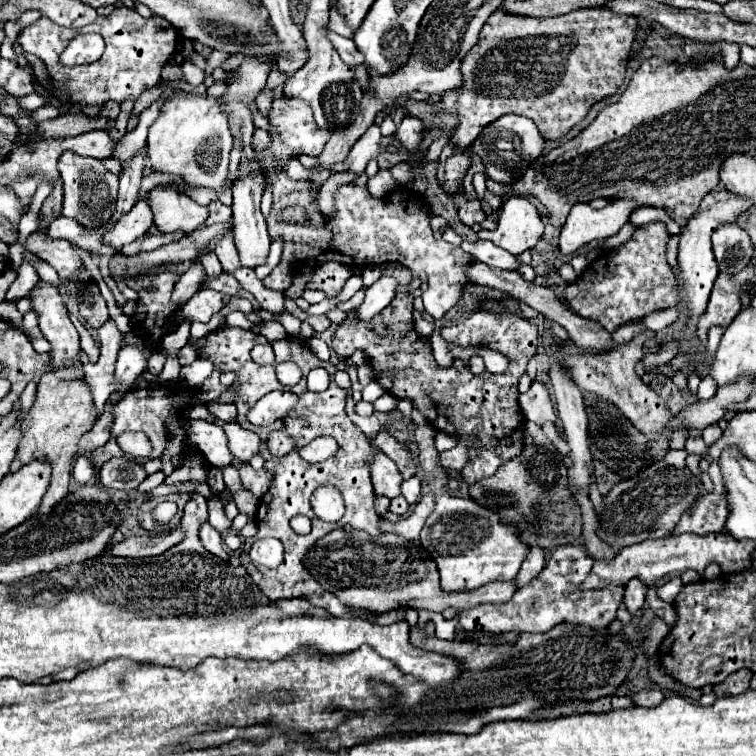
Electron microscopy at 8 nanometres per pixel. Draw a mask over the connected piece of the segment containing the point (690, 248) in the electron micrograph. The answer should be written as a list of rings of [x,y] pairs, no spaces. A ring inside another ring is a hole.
[[[714,190],[710,194],[704,196],[698,212],[688,220],[688,224],[684,226],[684,232],[680,236],[680,250],[678,250],[678,264],[680,264],[680,272],[676,274],[678,280],[680,280],[680,288],[684,290],[684,304],[690,308],[690,322],[688,322],[688,330],[682,334],[680,338],[680,346],[682,346],[682,352],[696,352],[698,348],[698,340],[696,340],[696,320],[698,316],[706,310],[706,304],[708,304],[708,296],[710,296],[710,290],[712,290],[712,284],[714,280],[718,278],[718,264],[714,260],[714,254],[712,254],[712,242],[710,242],[710,236],[716,228],[720,228],[722,224],[732,224],[736,222],[736,218],[746,212],[750,208],[750,198],[744,198],[744,196],[738,196],[738,194],[732,194],[728,190]]]

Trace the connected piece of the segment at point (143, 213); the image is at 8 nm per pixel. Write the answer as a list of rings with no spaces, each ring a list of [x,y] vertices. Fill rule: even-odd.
[[[142,198],[126,216],[122,216],[122,220],[116,224],[116,228],[106,234],[106,242],[110,246],[114,246],[116,250],[120,250],[122,246],[134,242],[138,236],[146,234],[152,224],[154,224],[154,220],[152,220],[150,206]]]

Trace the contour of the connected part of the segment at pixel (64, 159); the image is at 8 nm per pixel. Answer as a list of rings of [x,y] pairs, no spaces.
[[[62,152],[58,160],[58,170],[62,176],[62,214],[78,220],[86,228],[104,226],[116,208],[116,192],[118,192],[118,176],[114,176],[106,166],[96,158],[84,158],[76,152]]]

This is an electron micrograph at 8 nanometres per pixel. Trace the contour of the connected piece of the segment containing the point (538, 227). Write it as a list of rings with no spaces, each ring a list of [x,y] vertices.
[[[510,198],[502,208],[496,230],[480,230],[478,238],[490,240],[510,254],[522,254],[536,246],[542,232],[544,224],[536,206],[524,198]]]

